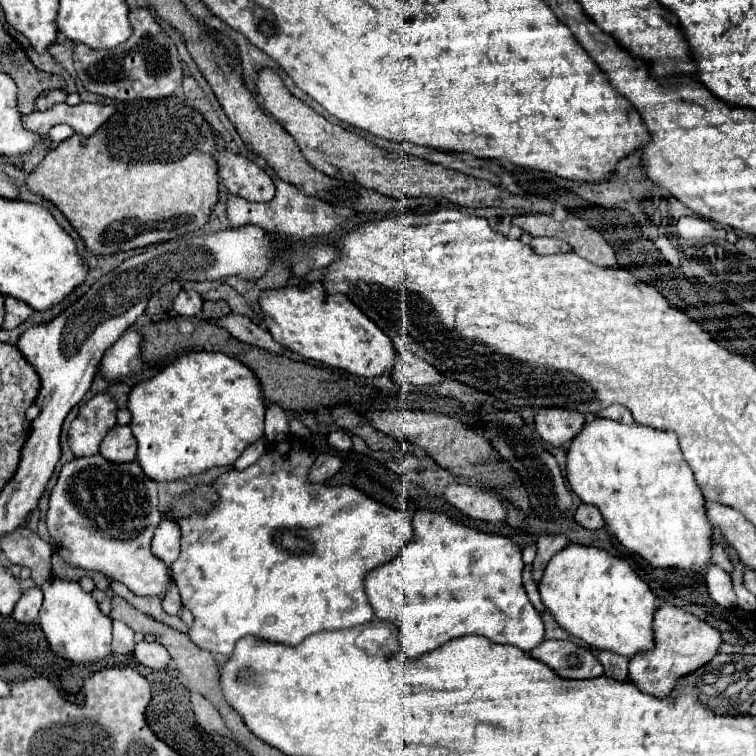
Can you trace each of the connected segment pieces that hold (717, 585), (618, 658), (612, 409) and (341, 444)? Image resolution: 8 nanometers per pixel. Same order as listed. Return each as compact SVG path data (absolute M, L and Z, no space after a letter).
M710 565L708 571L706 571L706 585L708 585L708 591L712 595L712 599L728 609L736 603L736 593L732 589L732 581L730 581L730 575L726 571L722 571L718 565Z
M600 651L598 653L600 663L604 665L604 673L616 681L626 681L628 679L628 657L610 653L610 651Z
M610 405L610 407L602 409L598 415L600 415L600 417L606 417L606 419L620 421L620 423L628 423L628 425L634 423L634 417L630 415L630 411L628 411L624 405Z
M332 431L328 435L328 443L340 451L348 451L352 449L352 441L350 441L350 435L346 431Z

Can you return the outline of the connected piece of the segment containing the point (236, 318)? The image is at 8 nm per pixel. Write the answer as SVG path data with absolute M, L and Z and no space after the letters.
M228 315L228 317L216 319L214 323L218 323L224 329L228 329L236 339L240 339L244 343L256 345L256 347L266 349L270 353L282 353L284 351L284 347L280 343L276 343L266 329L262 329L256 323L252 323L246 315Z

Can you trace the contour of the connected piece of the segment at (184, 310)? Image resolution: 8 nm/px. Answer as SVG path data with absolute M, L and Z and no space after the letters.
M180 291L174 299L174 309L178 315L196 317L202 311L202 297L196 291Z

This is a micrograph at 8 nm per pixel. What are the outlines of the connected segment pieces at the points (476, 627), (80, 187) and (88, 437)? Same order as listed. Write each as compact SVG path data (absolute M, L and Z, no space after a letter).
M416 511L414 513L414 535L404 545L398 557L378 565L364 577L364 587L374 615L382 621L392 621L400 631L400 645L404 655L416 659L430 653L454 637L482 635L494 643L506 643L532 651L544 641L544 625L540 613L532 607L522 587L522 549L510 539L499 534L480 531L456 523L444 513Z
M182 93L166 99L130 101L116 109L116 115L92 137L72 135L54 145L44 161L26 177L32 193L50 199L82 237L86 251L96 257L150 249L160 241L176 239L198 231L218 203L218 173L210 157L216 147L210 125L194 111Z
M106 393L94 395L80 407L68 431L68 445L76 457L98 453L106 431L116 425L116 409L116 403Z

